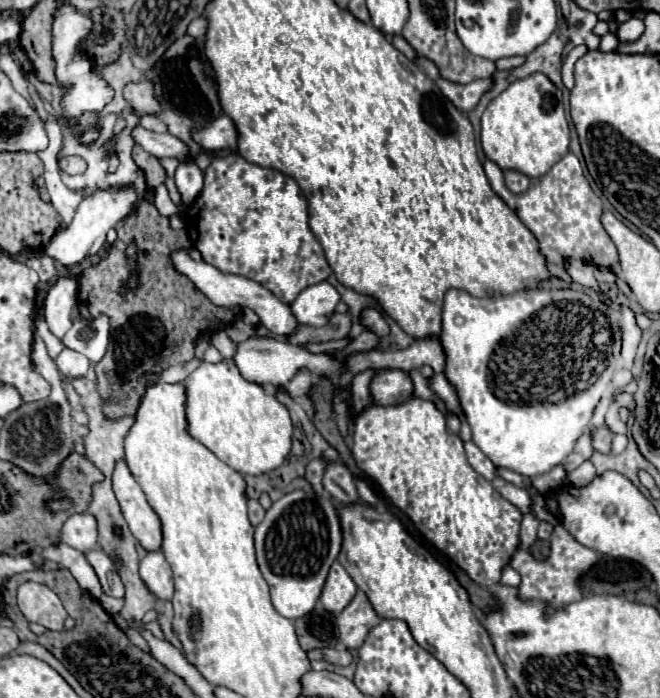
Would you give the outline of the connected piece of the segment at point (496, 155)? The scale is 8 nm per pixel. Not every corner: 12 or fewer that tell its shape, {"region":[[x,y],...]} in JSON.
{"region":[[509,84],[483,112],[501,170],[543,176],[569,152],[561,90]]}

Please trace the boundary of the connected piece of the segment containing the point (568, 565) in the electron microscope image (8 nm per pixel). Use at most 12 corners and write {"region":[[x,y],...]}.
{"region":[[561,524],[545,562],[517,550],[519,596],[551,606],[581,600],[577,578],[597,562]]}

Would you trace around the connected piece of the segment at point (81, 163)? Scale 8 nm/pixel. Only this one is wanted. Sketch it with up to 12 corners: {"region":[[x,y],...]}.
{"region":[[79,156],[59,160],[59,168],[67,174],[81,174],[87,164]]}

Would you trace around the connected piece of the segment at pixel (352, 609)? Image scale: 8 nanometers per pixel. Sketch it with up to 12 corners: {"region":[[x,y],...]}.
{"region":[[357,590],[337,614],[339,640],[361,648],[367,632],[381,622],[367,596]]}

